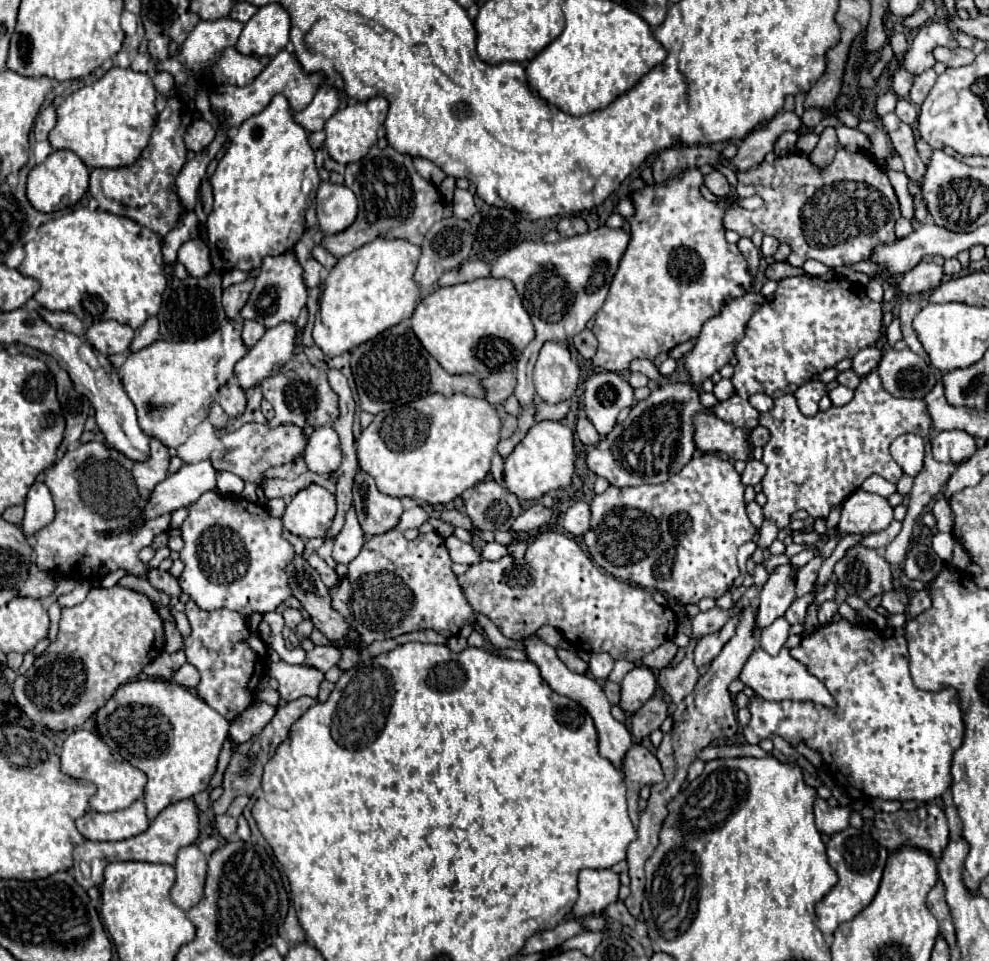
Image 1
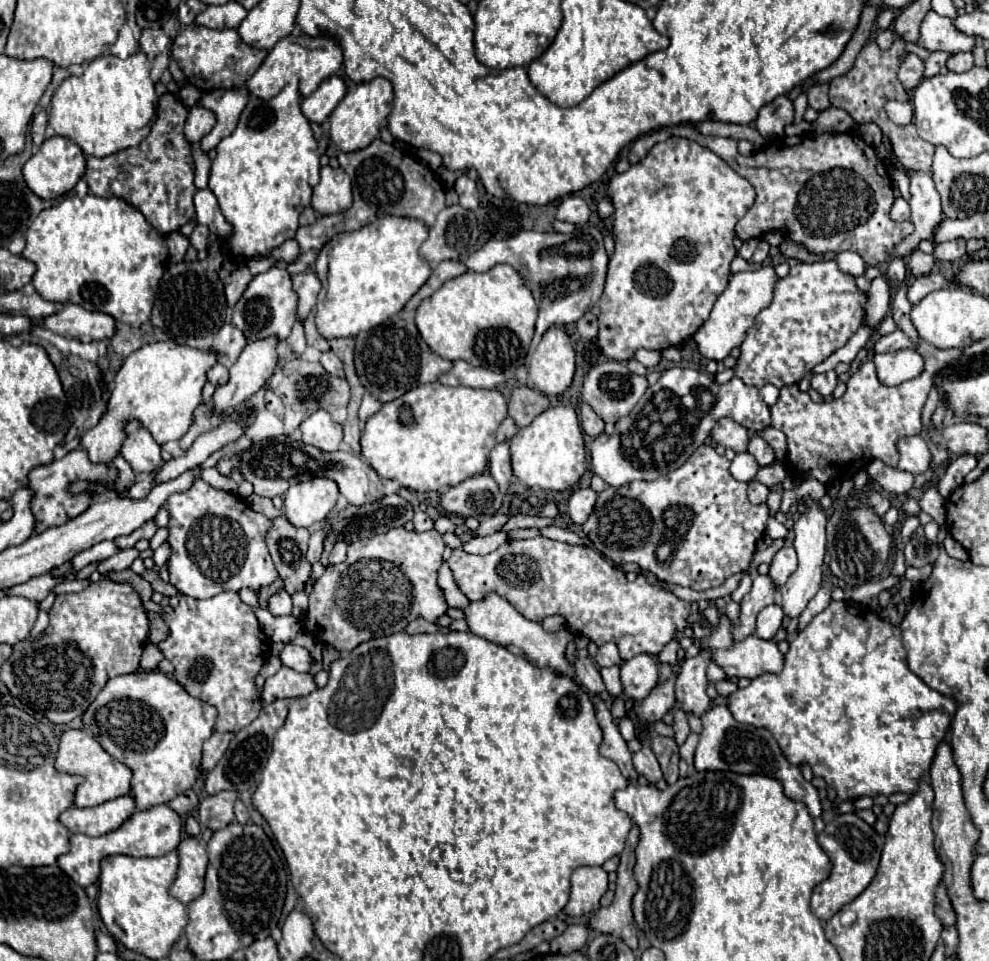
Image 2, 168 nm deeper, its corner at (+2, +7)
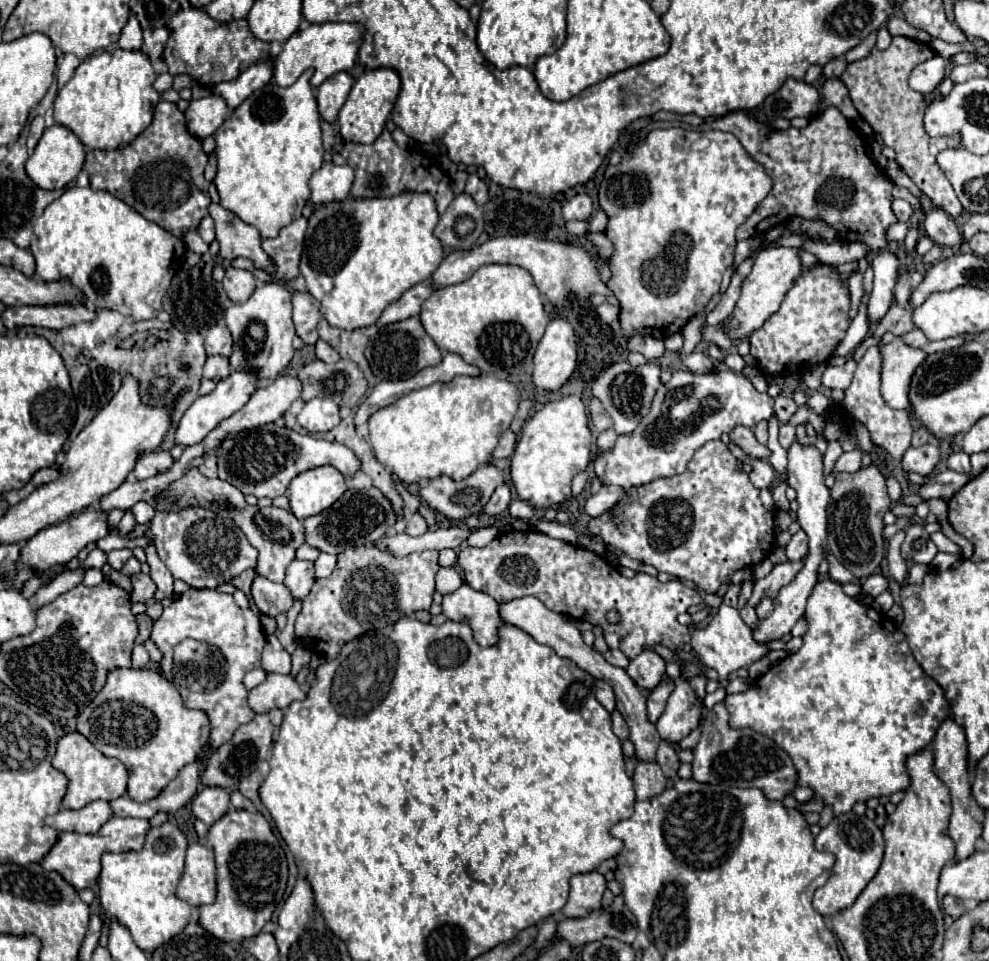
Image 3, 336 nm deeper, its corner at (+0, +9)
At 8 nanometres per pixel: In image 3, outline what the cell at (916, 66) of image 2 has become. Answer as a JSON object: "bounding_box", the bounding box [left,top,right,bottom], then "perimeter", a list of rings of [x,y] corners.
{"bounding_box":[909,55,947,95],"perimeter":[[[939,55],[927,59],[925,63],[919,63],[909,75],[909,87],[923,95],[933,93],[933,89],[945,77],[945,67],[947,67],[947,61]]]}

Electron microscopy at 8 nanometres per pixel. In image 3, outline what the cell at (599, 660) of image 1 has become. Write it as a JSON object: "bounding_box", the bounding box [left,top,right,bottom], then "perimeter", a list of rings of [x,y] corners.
{"bounding_box":[603,649,629,669],"perimeter":[[[609,649],[607,653],[603,653],[603,657],[605,657],[607,663],[611,663],[615,667],[623,667],[625,669],[629,665],[629,659],[623,655],[621,649]]]}

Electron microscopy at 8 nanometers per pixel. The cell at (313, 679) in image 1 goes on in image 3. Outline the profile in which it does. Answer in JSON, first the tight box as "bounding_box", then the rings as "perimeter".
{"bounding_box":[249,673,307,713],"perimeter":[[[269,673],[267,679],[249,691],[249,705],[255,713],[267,713],[271,709],[281,709],[293,701],[303,701],[307,693],[299,687],[293,675]]]}

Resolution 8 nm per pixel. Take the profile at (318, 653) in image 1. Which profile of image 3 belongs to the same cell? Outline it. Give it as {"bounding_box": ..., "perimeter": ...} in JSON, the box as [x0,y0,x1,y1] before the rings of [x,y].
{"bounding_box":[263,635,291,673],"perimeter":[[[267,635],[267,645],[263,649],[263,669],[267,673],[291,673],[291,653],[281,647],[275,635]]]}

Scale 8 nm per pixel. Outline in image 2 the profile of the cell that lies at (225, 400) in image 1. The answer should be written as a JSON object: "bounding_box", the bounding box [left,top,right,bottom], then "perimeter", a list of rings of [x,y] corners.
{"bounding_box":[207,363,229,387],"perimeter":[[[215,363],[209,371],[207,371],[207,381],[215,387],[225,385],[229,381],[229,369],[223,363]]]}

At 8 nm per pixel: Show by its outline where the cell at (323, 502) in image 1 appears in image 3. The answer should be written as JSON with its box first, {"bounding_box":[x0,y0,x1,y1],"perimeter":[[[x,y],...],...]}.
{"bounding_box":[289,467,345,521],"perimeter":[[[315,467],[289,485],[291,513],[303,521],[329,509],[345,493],[345,477],[335,467]]]}

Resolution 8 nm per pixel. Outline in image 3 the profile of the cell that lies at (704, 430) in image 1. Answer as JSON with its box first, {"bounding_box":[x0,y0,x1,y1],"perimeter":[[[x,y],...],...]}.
{"bounding_box":[729,425,769,459],"perimeter":[[[743,425],[733,427],[731,433],[729,433],[729,439],[735,445],[739,445],[753,459],[767,459],[769,457],[769,449],[765,445],[759,445],[759,441],[755,441],[753,431],[747,429],[747,427],[743,427]]]}

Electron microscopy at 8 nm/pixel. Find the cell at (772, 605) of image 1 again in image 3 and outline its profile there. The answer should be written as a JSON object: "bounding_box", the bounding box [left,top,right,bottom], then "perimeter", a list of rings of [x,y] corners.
{"bounding_box":[785,531,807,561],"perimeter":[[[803,531],[795,533],[785,547],[785,555],[789,561],[801,561],[807,555],[807,535]]]}

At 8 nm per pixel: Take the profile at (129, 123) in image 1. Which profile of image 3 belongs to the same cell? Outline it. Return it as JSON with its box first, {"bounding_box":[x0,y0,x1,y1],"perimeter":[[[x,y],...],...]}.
{"bounding_box":[55,49,153,149],"perimeter":[[[111,49],[111,51],[99,51],[91,57],[87,57],[85,61],[81,61],[81,65],[77,67],[73,79],[59,89],[59,95],[55,99],[55,123],[63,125],[67,129],[71,129],[81,143],[87,149],[117,149],[121,143],[131,143],[137,135],[141,135],[153,115],[153,67],[149,57],[143,51],[123,51],[123,49]]]}

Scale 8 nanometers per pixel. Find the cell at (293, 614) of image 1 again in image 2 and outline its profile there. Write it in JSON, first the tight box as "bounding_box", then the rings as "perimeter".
{"bounding_box":[267,589,291,617],"perimeter":[[[279,589],[275,595],[269,597],[267,609],[269,609],[269,613],[275,615],[275,617],[289,615],[289,613],[291,613],[291,595],[289,595],[285,589]]]}

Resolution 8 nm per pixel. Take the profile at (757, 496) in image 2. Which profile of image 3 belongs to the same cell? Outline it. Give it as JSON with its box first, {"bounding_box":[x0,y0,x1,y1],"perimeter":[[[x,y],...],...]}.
{"bounding_box":[749,459,775,489],"perimeter":[[[753,459],[751,465],[753,465],[753,469],[749,473],[751,483],[759,489],[769,489],[771,483],[775,481],[775,469],[767,461],[761,461],[761,459]]]}

